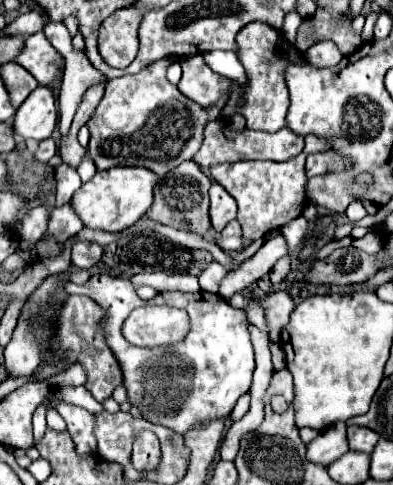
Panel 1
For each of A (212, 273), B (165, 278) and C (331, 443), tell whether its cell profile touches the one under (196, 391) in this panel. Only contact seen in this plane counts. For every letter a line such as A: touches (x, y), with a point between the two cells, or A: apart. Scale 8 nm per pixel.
A: touches (209, 291)
B: touches (180, 291)
C: apart

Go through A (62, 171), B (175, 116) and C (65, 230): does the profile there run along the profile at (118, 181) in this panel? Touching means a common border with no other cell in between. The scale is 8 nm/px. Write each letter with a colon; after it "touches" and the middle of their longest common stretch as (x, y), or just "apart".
A: touches (74, 192)
B: touches (131, 165)
C: touches (76, 214)

